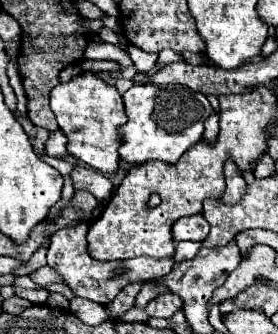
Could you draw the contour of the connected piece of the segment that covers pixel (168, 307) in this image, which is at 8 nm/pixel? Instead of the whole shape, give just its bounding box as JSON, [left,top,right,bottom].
[145,294,181,318]

